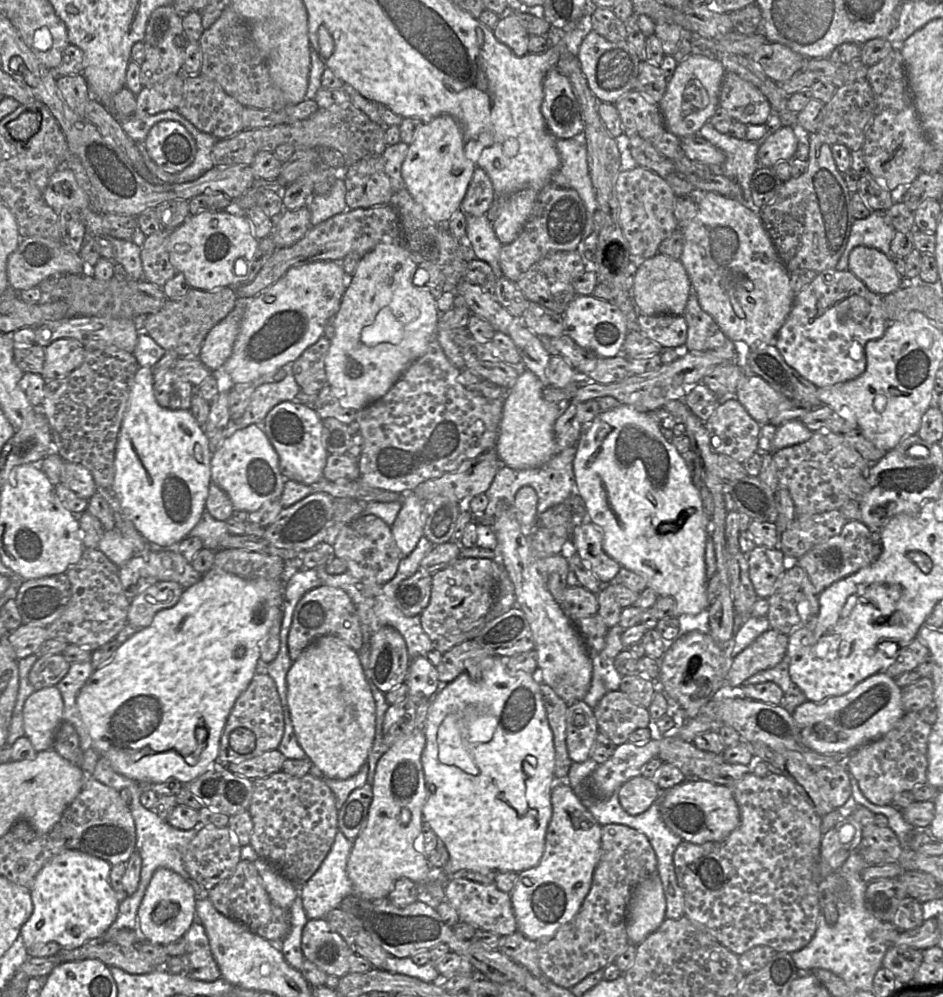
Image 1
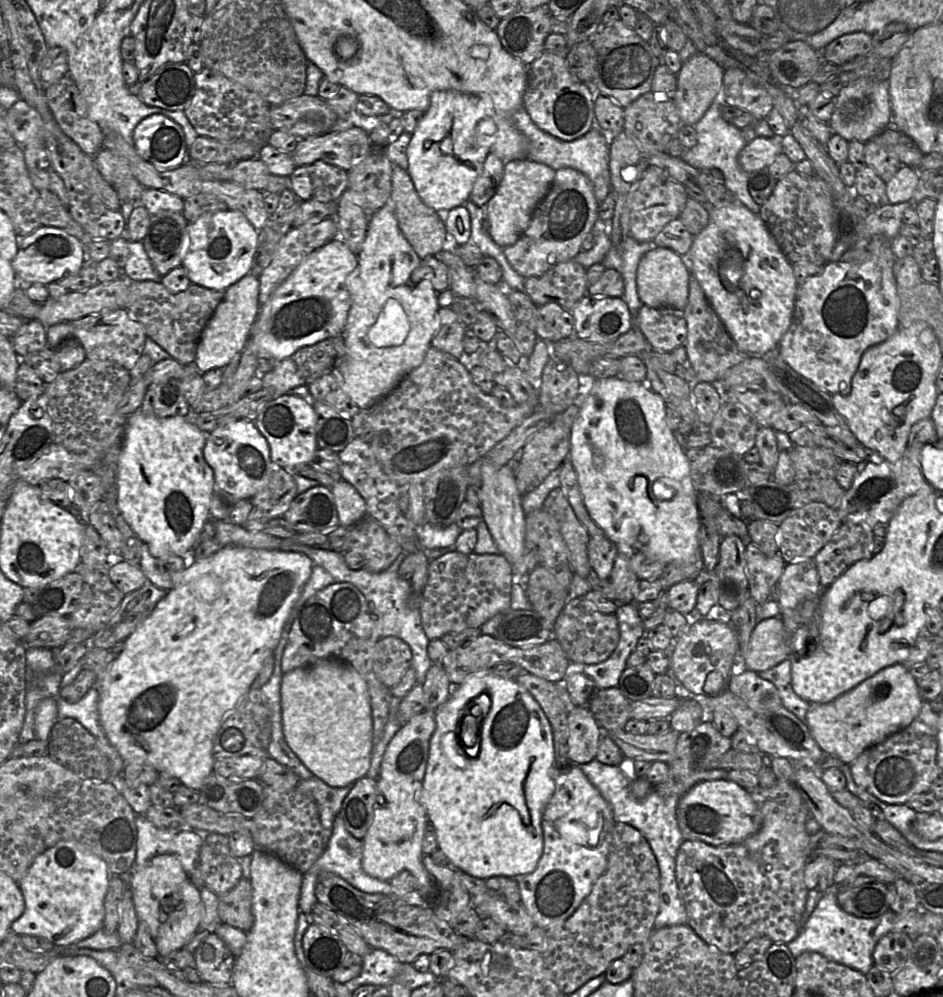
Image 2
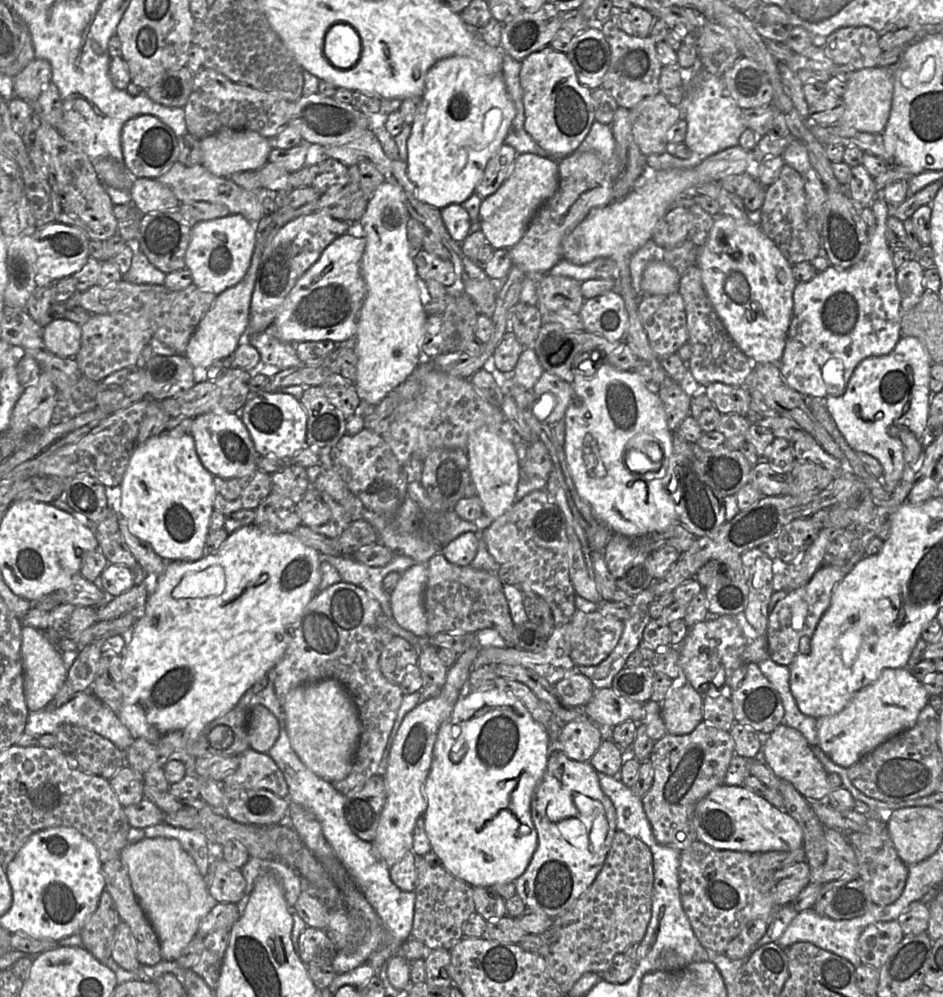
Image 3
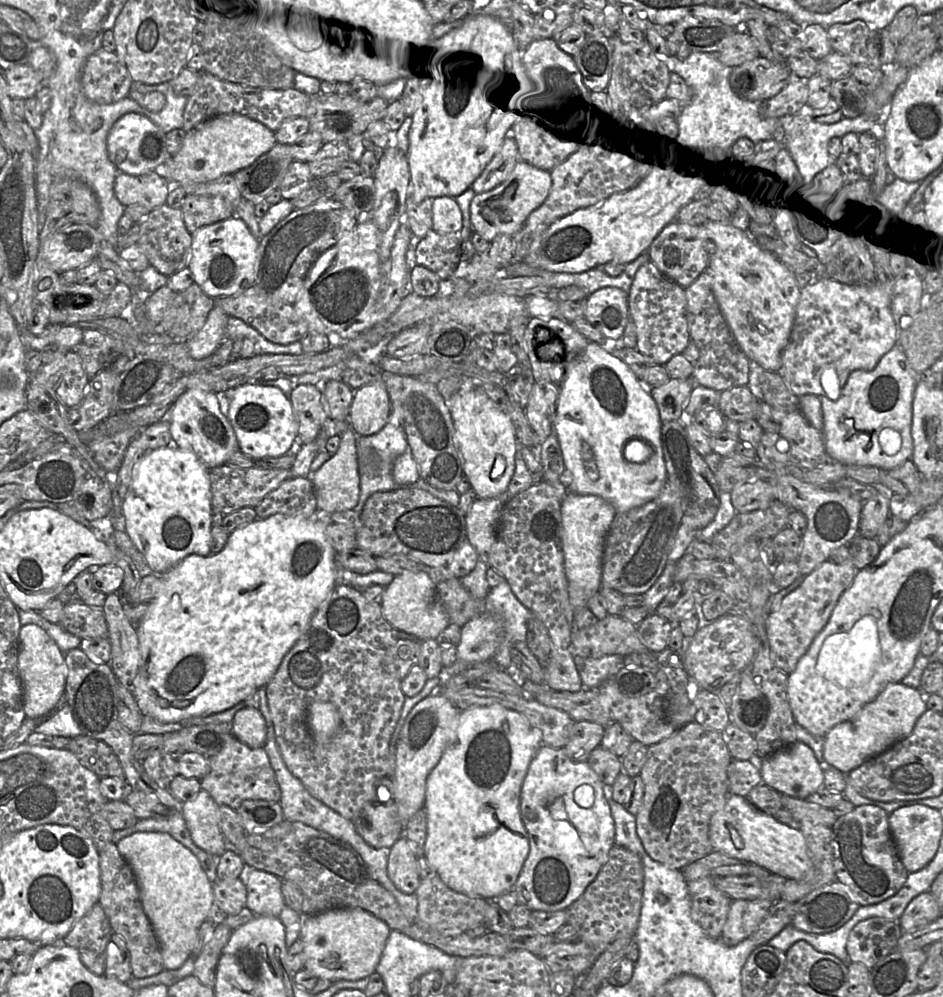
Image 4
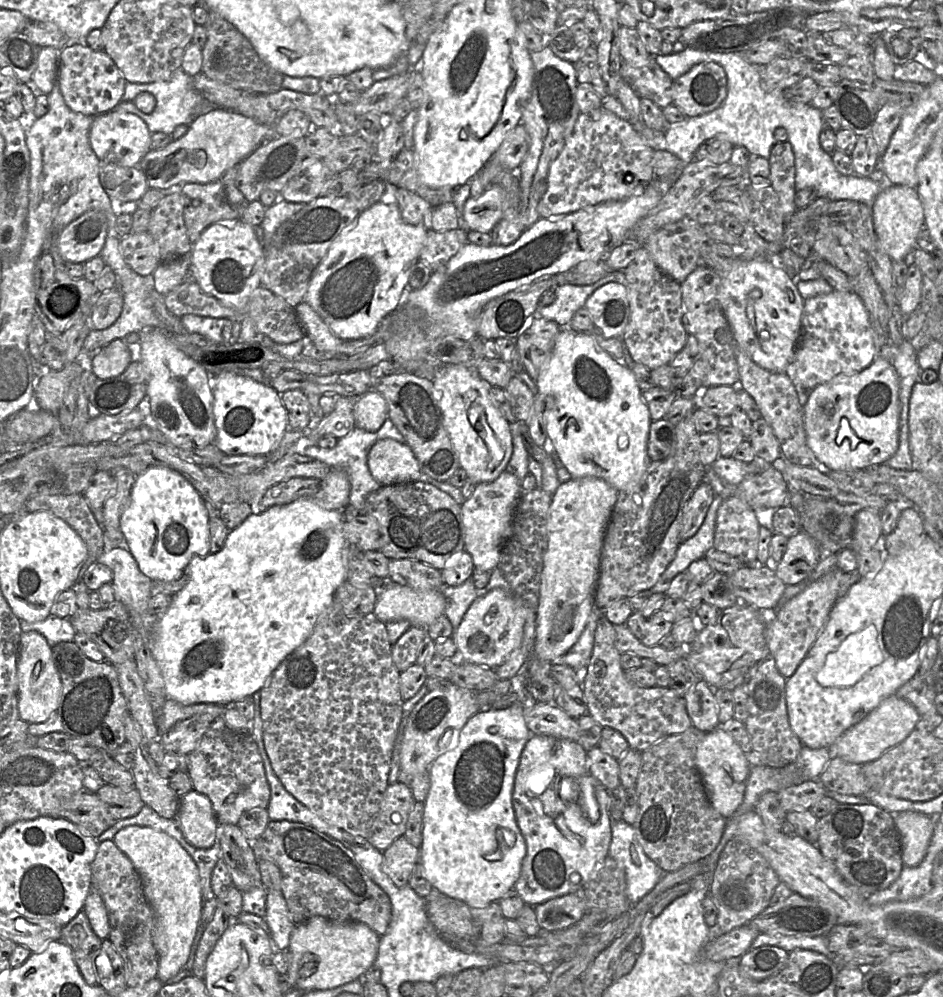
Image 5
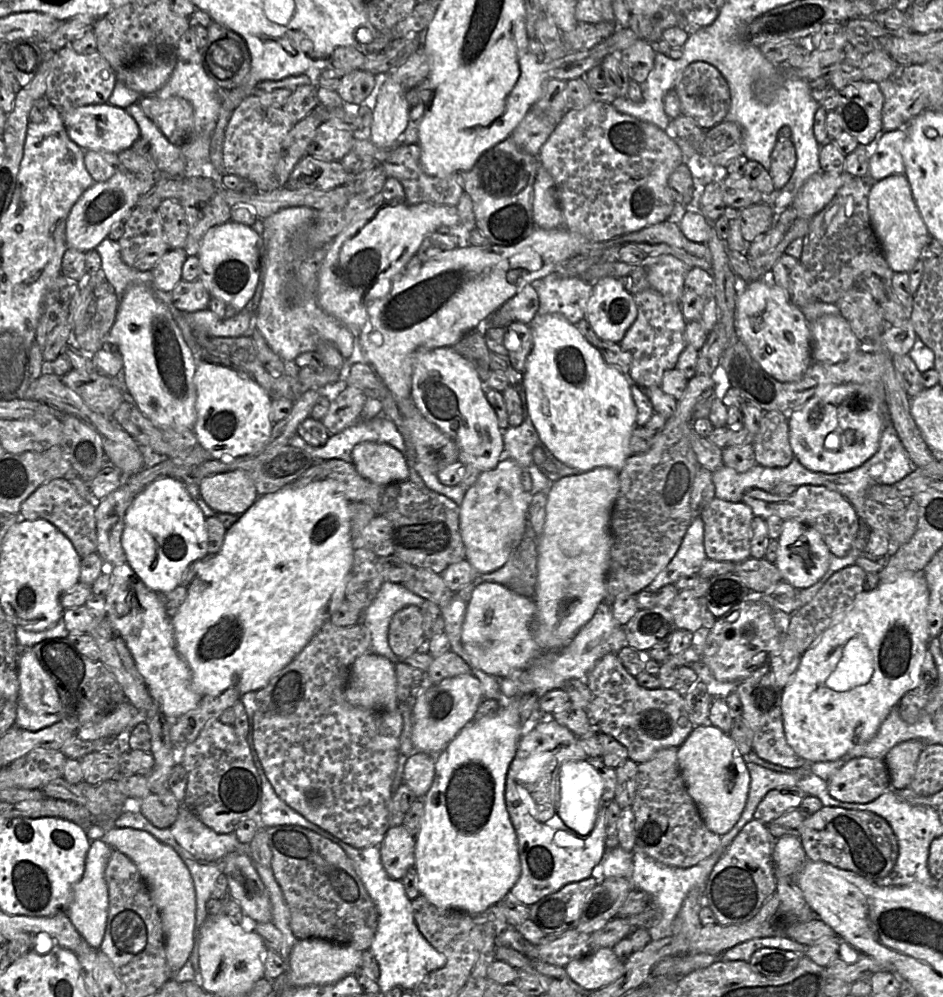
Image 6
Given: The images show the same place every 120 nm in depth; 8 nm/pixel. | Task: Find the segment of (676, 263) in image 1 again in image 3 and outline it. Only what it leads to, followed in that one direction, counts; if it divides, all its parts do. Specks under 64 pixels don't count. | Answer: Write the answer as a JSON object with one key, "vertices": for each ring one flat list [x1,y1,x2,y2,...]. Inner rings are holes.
{"vertices":[[656,258,645,268,641,290,650,295,668,295,678,292,681,275,671,266]]}

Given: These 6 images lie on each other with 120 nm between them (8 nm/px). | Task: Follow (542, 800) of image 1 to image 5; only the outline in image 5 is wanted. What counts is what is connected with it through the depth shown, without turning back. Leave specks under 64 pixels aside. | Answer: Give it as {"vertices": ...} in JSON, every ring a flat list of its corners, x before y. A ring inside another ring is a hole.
{"vertices":[[515,702,503,710,478,712,470,717,462,728,457,746,437,758,430,767,430,789,424,801,423,839,420,846,419,862,423,866,426,879,435,890,452,899,465,903,469,908,484,908,493,902,498,902,510,889,514,888,519,878,522,862,526,855,526,842,516,822,512,794,521,753,532,735,534,734,528,729,523,716,522,702]]}

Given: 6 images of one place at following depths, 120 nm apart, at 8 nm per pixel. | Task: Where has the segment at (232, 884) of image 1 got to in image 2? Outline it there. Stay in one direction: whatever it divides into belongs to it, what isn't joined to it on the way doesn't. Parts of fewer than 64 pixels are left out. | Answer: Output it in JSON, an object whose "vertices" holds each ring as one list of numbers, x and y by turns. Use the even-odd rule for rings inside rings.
{"vertices":[[241,877,233,889,219,896,219,921,248,932,254,923,252,894,250,879]]}

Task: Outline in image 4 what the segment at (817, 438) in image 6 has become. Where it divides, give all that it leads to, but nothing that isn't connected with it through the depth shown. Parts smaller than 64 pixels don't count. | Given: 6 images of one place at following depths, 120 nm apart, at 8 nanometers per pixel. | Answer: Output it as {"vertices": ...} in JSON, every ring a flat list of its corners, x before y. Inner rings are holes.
{"vertices":[[899,344,871,370,852,371,838,399,818,396,823,412,822,437,830,461,891,470,910,460,912,400,918,380]]}

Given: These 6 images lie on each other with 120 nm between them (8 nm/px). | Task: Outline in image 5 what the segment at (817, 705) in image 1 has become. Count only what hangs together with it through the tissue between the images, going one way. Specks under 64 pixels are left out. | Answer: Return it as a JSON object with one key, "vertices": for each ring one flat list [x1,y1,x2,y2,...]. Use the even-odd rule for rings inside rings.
{"vertices":[[896,694,886,697,860,722,847,729,828,748,831,754,851,763,863,765,877,760,891,748,903,742,920,720,917,709]]}

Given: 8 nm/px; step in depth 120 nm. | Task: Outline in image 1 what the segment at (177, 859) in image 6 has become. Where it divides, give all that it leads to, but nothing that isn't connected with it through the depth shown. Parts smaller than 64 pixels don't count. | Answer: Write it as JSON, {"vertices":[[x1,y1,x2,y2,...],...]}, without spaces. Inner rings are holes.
{"vertices":[[158,868,147,888,137,911,137,929,152,944,165,945,184,936,196,920,196,895,193,887,179,874]]}

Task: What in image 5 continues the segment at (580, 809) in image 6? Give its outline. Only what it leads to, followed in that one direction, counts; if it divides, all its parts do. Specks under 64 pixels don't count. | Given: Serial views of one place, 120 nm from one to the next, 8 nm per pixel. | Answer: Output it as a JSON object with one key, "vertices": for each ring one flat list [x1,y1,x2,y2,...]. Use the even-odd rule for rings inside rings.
{"vertices":[[591,774,574,779,563,777,559,786,559,797,567,803,577,802,585,817,595,823,599,820,600,810,595,797,595,788,599,782]]}

